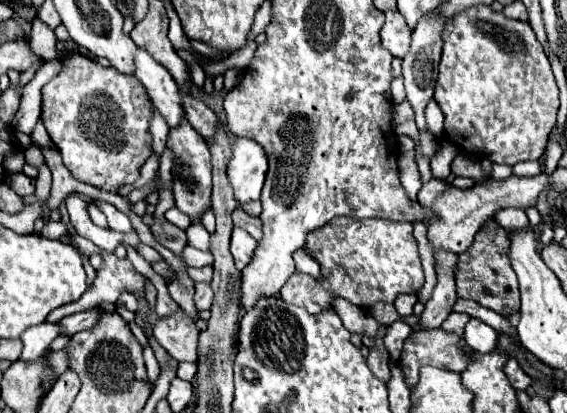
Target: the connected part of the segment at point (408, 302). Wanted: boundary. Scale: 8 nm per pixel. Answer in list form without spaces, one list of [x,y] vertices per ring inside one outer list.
[[[402,294],[402,296],[398,296],[398,300],[394,302],[394,308],[396,308],[396,312],[398,312],[400,316],[410,316],[416,302],[418,302],[418,296],[416,296],[416,294]]]

